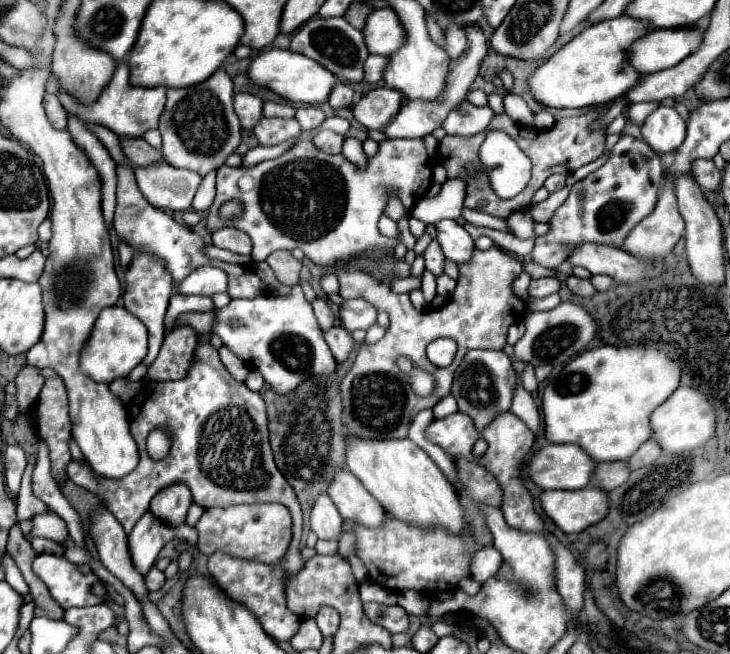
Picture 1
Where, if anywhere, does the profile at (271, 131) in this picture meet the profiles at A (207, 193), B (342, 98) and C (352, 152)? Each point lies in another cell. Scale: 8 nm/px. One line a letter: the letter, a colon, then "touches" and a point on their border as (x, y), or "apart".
A: apart
B: apart
C: apart

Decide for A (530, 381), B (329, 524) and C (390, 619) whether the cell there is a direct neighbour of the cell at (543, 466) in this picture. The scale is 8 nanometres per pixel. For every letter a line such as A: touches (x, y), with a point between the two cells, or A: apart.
A: apart
B: apart
C: apart

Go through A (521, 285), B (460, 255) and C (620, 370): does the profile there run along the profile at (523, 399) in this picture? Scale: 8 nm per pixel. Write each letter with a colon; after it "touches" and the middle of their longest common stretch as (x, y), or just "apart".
A: apart
B: apart
C: touches (541, 417)

